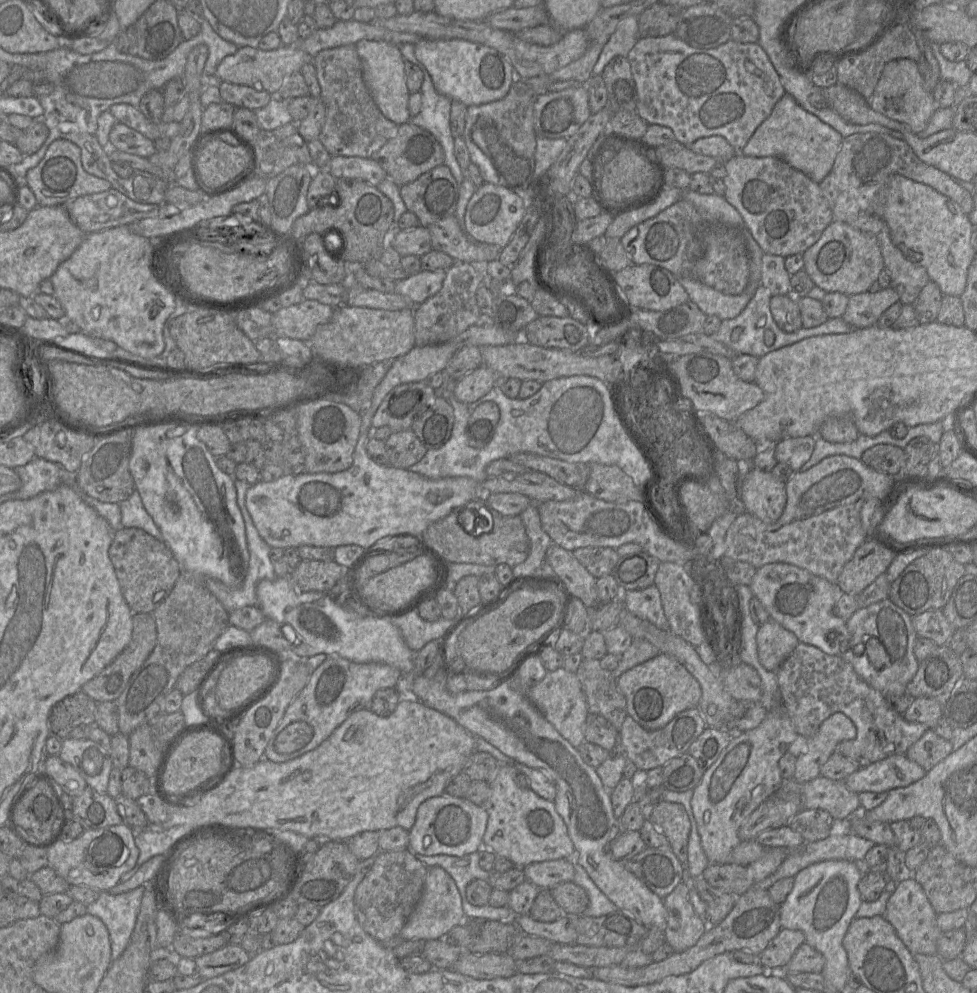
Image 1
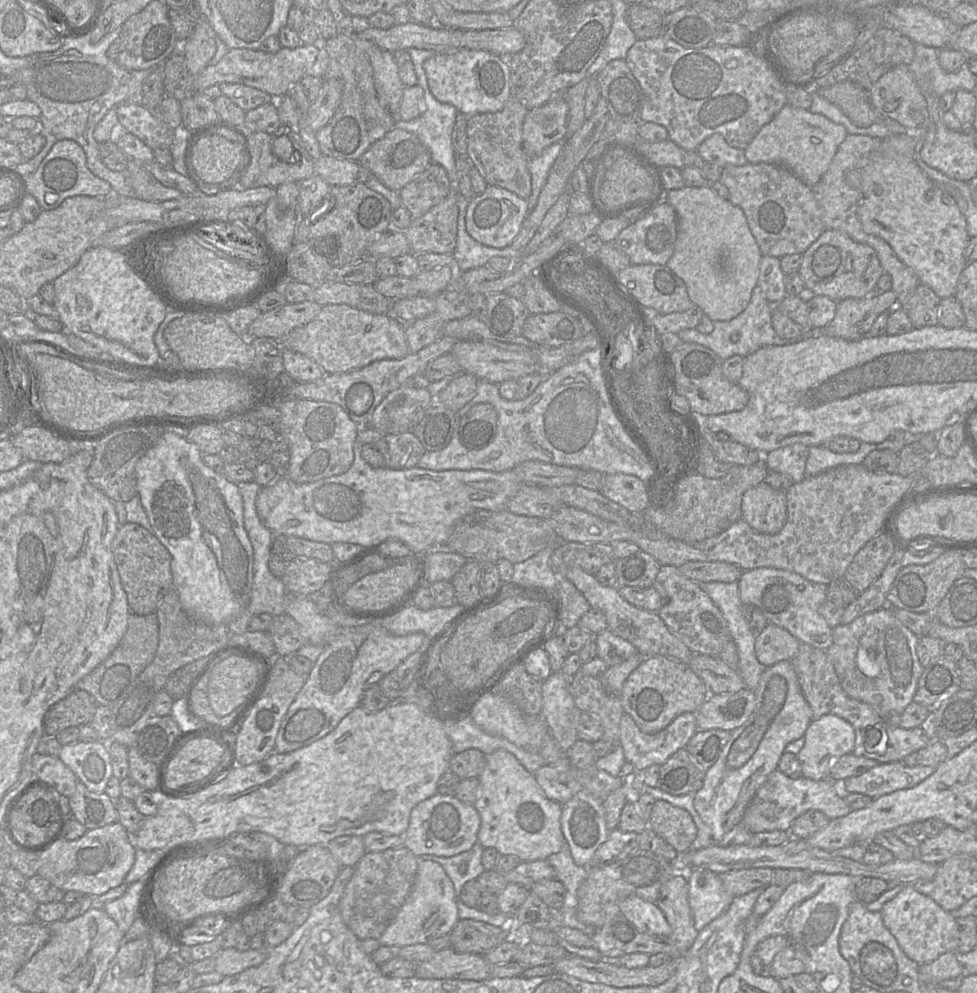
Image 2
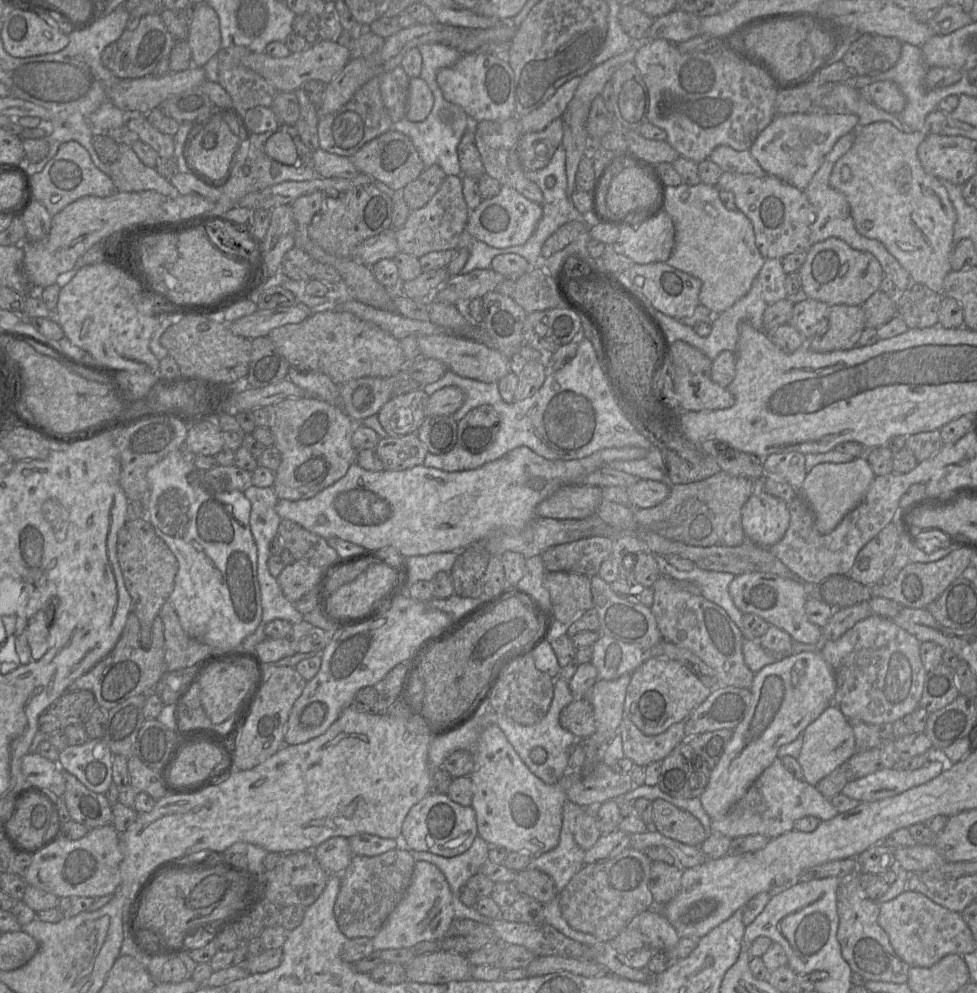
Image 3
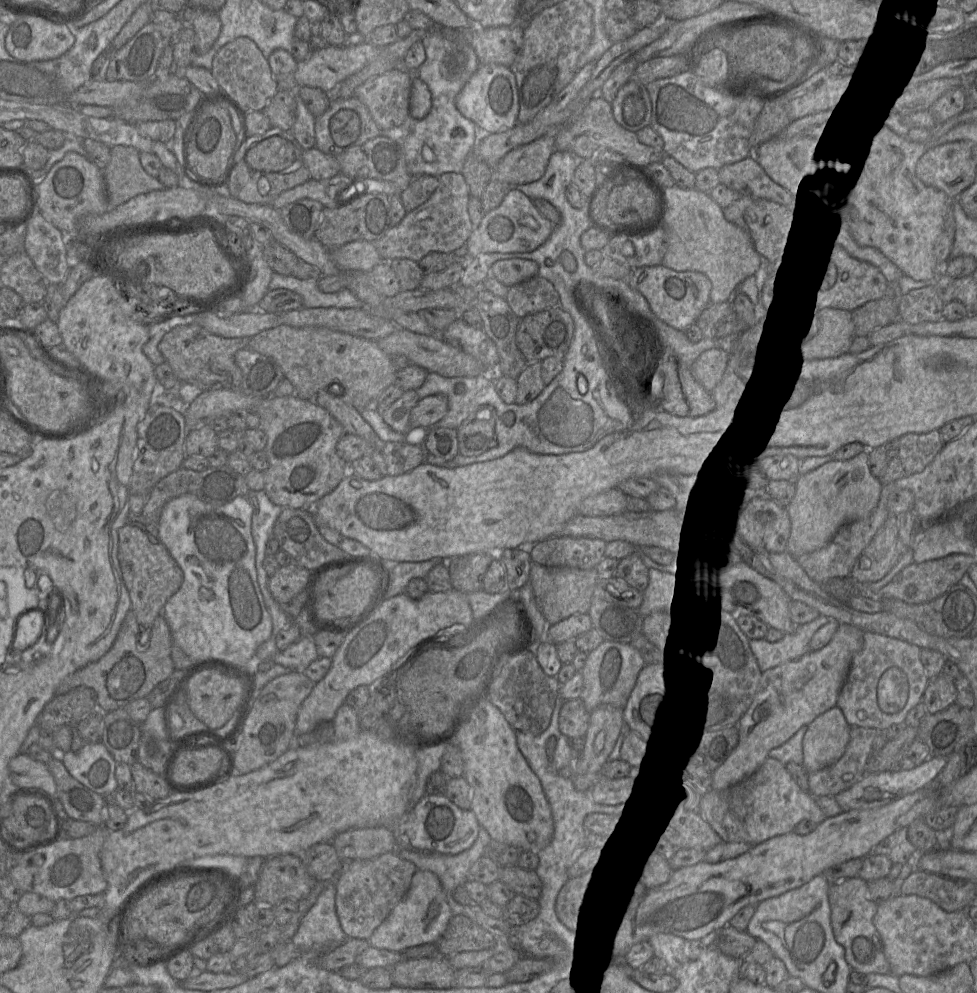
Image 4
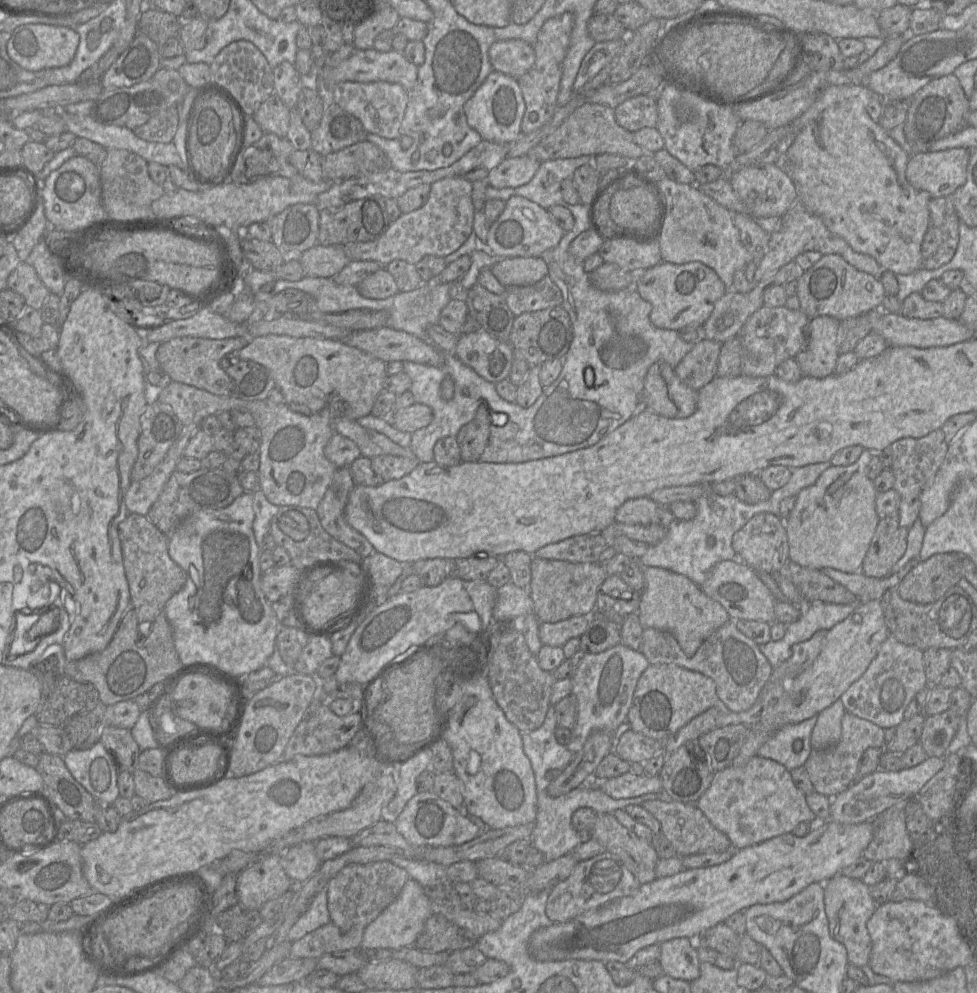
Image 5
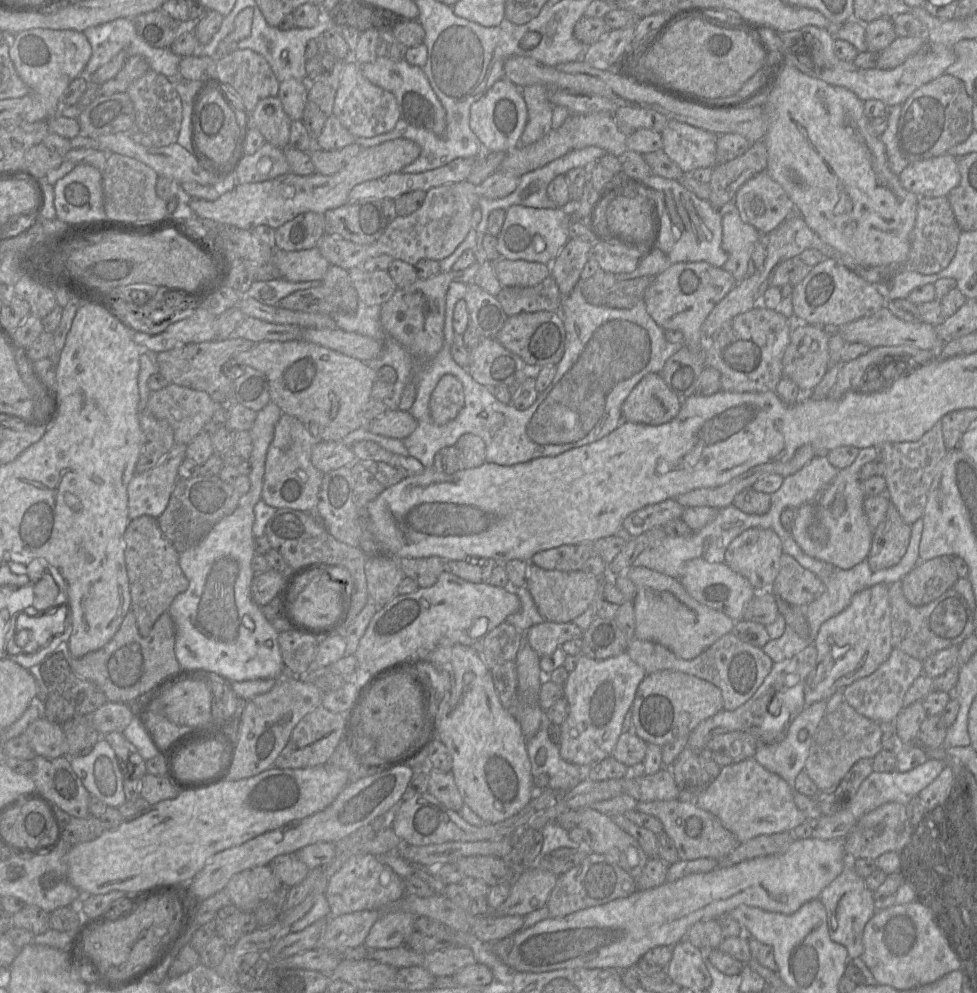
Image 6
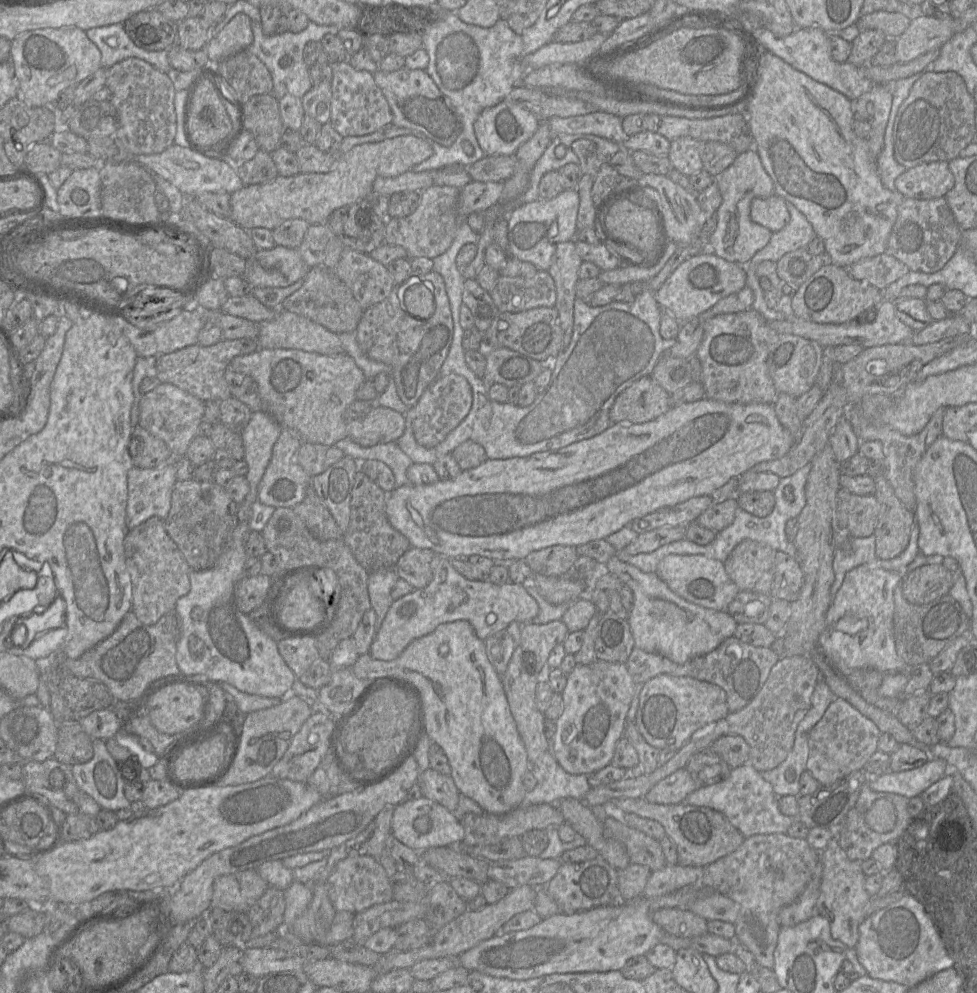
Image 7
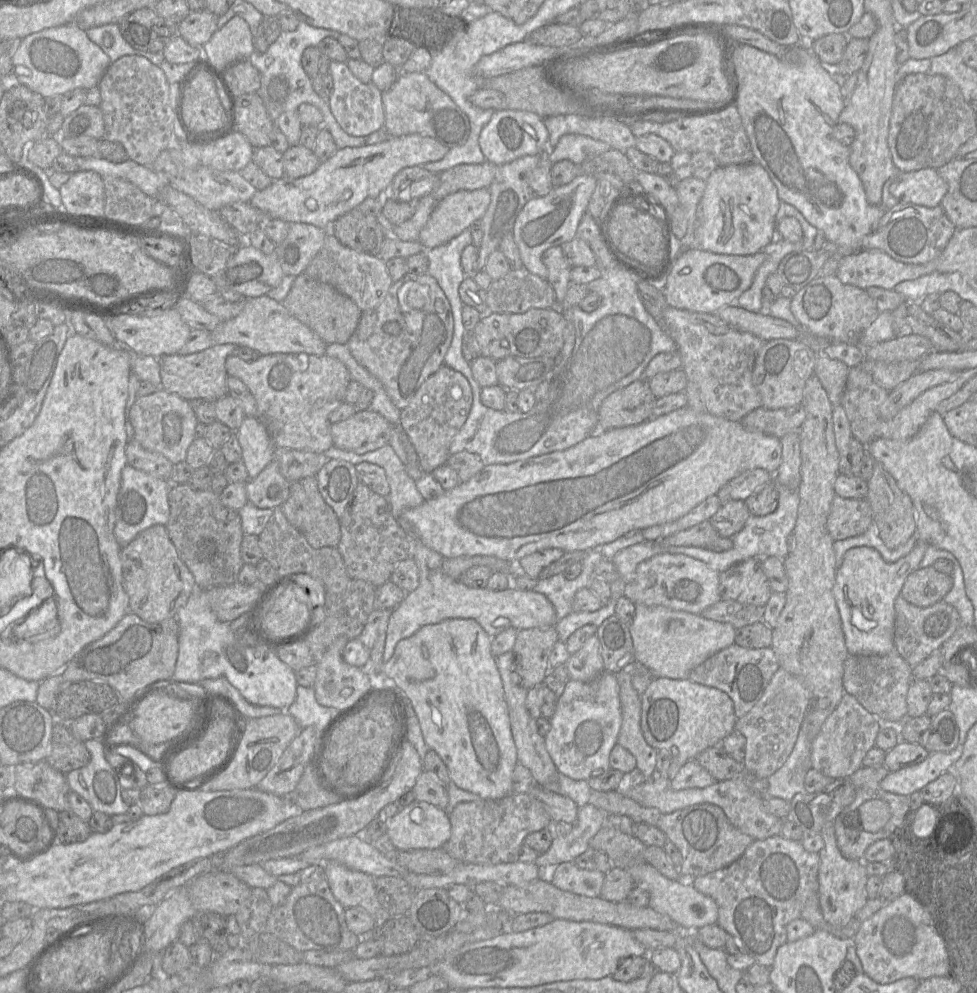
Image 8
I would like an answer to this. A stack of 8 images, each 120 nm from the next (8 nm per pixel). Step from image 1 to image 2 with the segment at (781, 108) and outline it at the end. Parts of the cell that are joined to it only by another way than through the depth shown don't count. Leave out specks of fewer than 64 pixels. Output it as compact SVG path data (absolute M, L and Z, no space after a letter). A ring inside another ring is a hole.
M785 104L776 116L765 124L744 149L748 163L769 163L787 168L807 186L814 186L829 168L839 145L845 140L848 133L841 124L836 124L821 114L811 113L809 110L796 108Z

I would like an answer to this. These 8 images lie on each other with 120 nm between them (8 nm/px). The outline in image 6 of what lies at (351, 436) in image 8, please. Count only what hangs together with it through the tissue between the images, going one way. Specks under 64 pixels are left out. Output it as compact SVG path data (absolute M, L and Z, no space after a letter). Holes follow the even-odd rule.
M397 408L389 409L382 416L367 422L366 425L373 434L403 440L416 430L418 422L409 411Z

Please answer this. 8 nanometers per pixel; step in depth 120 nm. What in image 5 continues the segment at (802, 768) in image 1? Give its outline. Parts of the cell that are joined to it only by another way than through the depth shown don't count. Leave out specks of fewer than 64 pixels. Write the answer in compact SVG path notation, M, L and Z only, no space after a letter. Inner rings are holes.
M841 698L818 714L811 734L811 747L821 750L836 745L841 738L841 722L845 715Z

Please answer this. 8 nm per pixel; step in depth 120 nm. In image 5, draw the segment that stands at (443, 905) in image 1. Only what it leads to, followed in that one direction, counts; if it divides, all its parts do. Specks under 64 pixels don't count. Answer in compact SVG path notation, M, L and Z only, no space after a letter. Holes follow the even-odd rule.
M409 877L399 895L365 927L360 949L402 949L413 946L432 914L431 899L426 896L420 883Z

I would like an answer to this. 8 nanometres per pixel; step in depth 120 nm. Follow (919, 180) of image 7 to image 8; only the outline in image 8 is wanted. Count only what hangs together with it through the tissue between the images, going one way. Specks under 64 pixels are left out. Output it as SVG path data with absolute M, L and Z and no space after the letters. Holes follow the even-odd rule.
M925 168L899 173L889 191L898 201L933 208L941 205L948 184L938 169Z

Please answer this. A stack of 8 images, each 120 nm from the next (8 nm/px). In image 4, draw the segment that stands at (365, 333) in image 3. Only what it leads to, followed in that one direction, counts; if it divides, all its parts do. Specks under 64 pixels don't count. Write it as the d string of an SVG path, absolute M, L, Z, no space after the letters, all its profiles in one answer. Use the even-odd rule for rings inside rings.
M281 324L250 338L247 347L274 359L280 366L284 377L293 385L294 395L299 398L314 399L320 390L326 389L333 383L339 383L345 389L345 393L341 398L346 403L352 404L357 411L363 411L373 406L381 393L394 384L397 373L392 357L381 350L376 341L324 327L297 328Z

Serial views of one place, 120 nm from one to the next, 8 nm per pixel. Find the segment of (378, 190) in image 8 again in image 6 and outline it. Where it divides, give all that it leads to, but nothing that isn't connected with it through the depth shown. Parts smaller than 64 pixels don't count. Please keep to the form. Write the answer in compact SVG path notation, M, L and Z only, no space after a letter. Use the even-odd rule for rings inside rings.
M397 138L379 145L362 148L341 170L332 175L296 175L288 172L258 183L237 184L232 189L220 189L221 195L214 201L191 199L189 208L194 216L218 224L252 230L258 225L276 229L299 214L315 212L324 214L349 201L353 187L368 180L400 172L420 155L420 146L412 140Z

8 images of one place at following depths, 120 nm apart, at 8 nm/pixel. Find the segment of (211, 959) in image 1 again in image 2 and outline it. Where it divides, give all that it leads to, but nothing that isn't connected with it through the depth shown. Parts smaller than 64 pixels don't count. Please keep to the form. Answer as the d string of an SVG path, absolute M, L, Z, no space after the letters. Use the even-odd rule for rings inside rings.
M237 948L222 949L215 957L216 972L225 976L231 976L242 971L258 966L268 956L268 951L249 949L240 951Z

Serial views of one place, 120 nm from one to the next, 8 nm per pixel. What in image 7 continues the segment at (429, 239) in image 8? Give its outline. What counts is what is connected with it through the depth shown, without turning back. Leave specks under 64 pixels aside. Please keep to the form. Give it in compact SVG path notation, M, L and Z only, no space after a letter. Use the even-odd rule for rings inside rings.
M471 181L460 189L458 215L465 220L471 213L486 211L496 205L502 194L504 182Z

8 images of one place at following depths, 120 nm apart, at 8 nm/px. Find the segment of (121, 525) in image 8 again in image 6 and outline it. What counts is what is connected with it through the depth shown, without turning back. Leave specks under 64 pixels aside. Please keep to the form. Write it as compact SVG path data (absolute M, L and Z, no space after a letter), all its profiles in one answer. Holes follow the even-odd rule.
M175 443L151 469L136 473L128 484L129 519L148 515L157 519L166 509L175 488L178 468L187 446Z

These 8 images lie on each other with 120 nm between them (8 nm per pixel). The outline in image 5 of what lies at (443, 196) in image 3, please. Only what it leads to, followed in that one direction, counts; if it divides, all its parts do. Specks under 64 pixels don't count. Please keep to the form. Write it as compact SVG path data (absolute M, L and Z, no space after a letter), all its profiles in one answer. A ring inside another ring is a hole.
M446 177L434 182L427 201L420 208L402 213L375 240L343 245L346 256L350 261L375 261L384 267L393 260L404 260L416 265L426 256L448 256L461 247L473 232L475 208L472 190L472 182L460 177Z

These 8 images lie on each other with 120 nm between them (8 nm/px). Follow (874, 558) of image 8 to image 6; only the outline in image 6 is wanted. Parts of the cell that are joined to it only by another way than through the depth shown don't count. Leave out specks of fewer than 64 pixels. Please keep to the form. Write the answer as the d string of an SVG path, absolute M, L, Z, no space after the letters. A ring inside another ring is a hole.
M877 584L856 593L850 605L840 614L825 621L814 640L818 652L816 666L805 684L805 704L827 701L831 696L853 682L875 672L893 650L889 585Z

